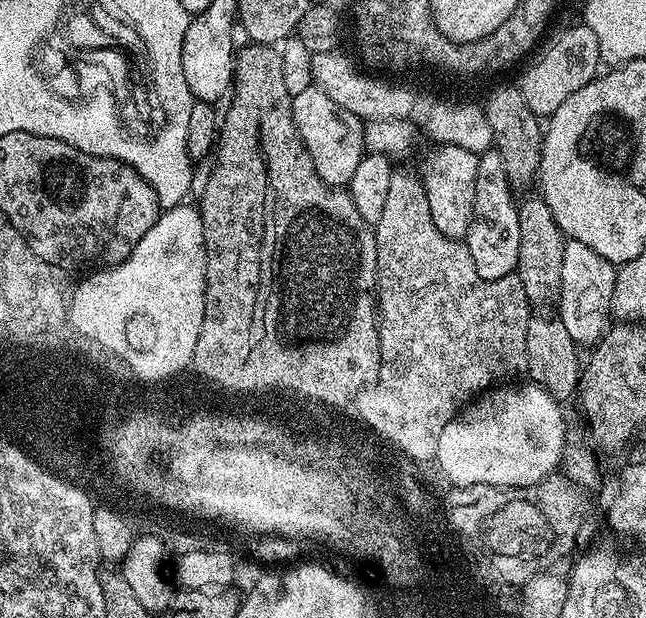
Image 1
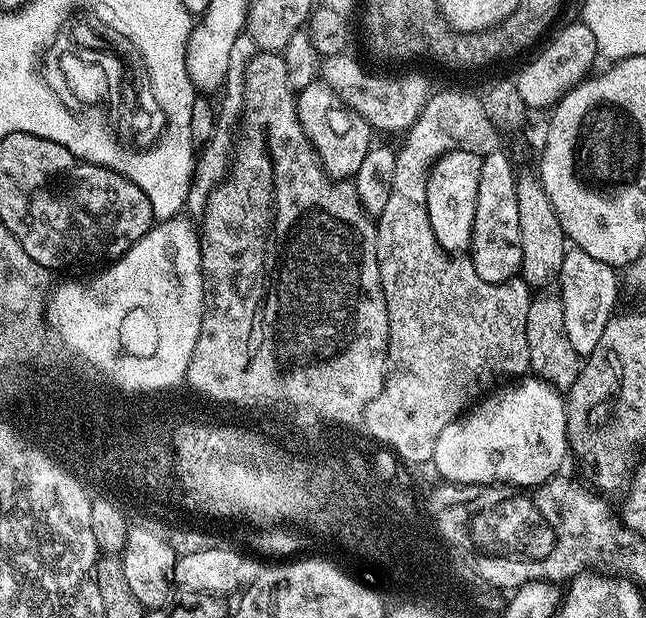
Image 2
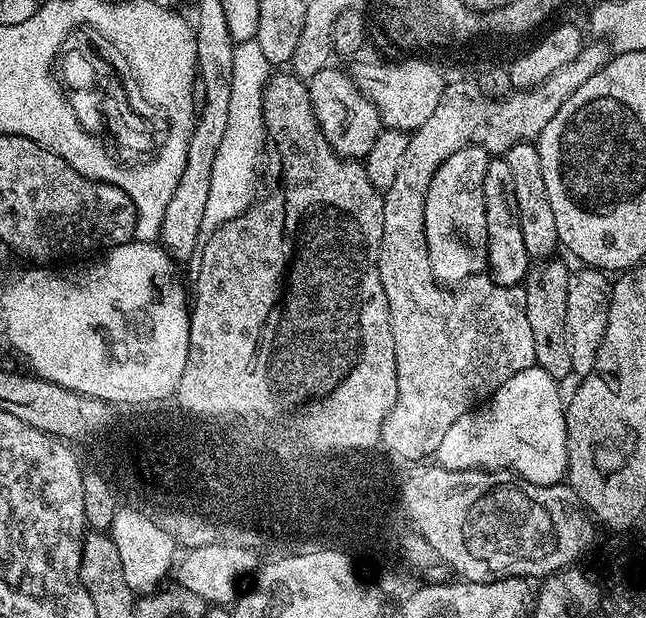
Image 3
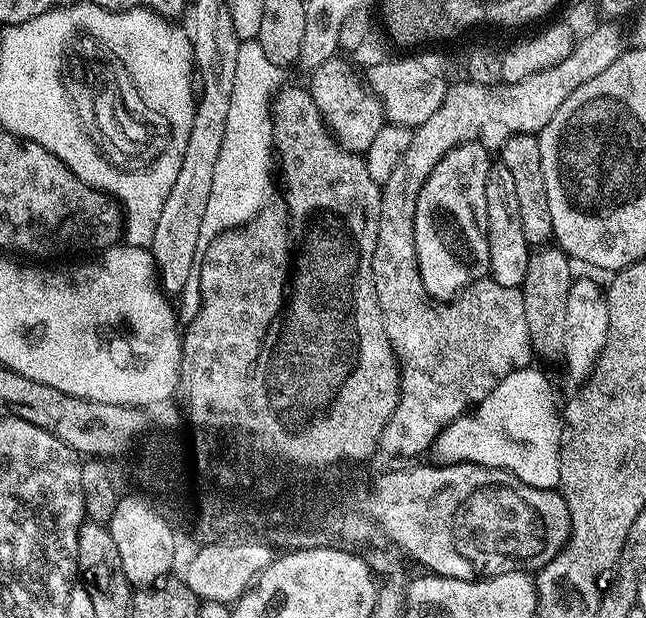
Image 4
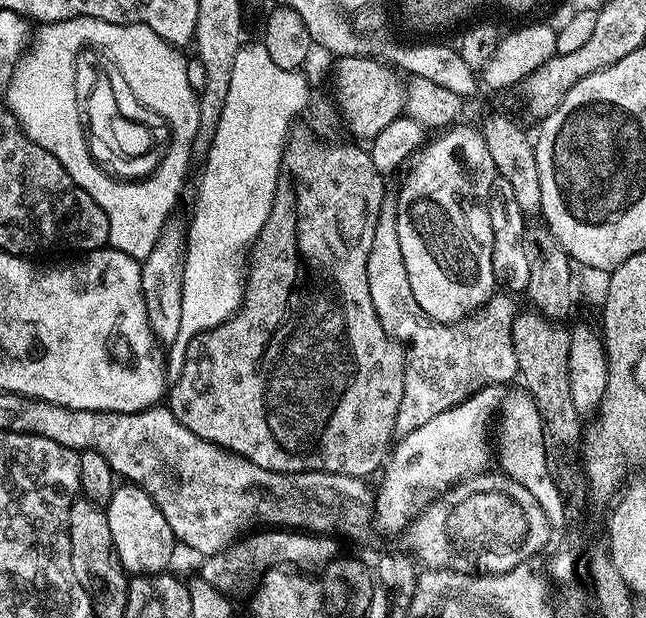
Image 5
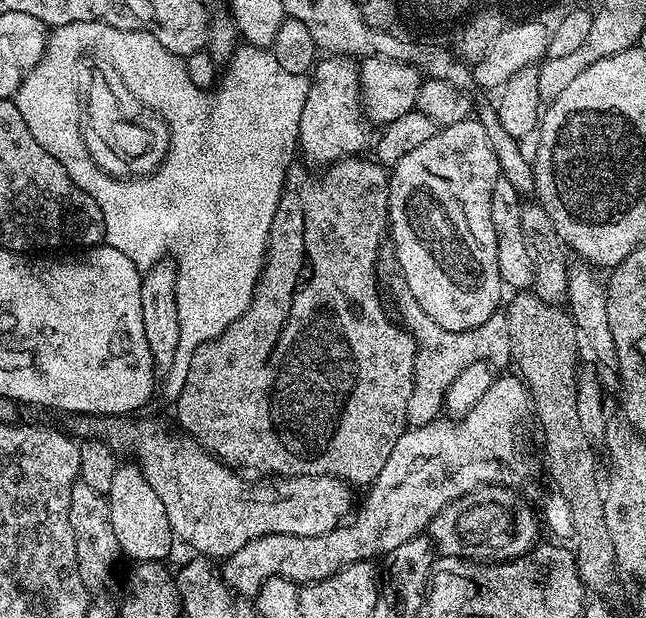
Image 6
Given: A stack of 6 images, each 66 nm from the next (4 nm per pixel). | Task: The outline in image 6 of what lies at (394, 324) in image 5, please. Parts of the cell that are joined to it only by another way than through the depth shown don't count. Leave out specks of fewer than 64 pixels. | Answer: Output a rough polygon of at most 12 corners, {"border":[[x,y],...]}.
{"border":[[380,249],[378,276],[416,339],[411,427],[432,423],[470,364],[513,359],[507,315],[451,332],[418,306]]}

